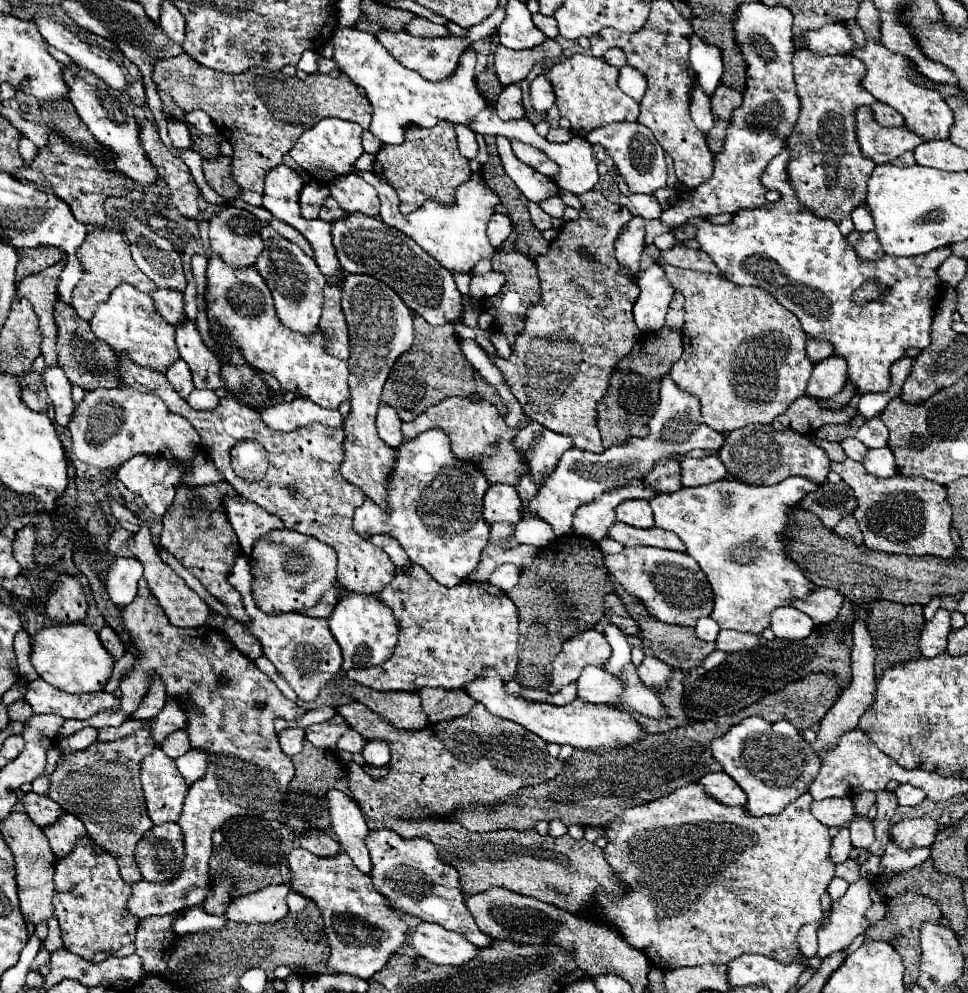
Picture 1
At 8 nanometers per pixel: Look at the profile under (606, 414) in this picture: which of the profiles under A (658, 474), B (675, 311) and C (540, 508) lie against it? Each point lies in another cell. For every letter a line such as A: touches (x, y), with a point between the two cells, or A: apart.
A: apart
B: touches (672, 327)
C: touches (648, 421)

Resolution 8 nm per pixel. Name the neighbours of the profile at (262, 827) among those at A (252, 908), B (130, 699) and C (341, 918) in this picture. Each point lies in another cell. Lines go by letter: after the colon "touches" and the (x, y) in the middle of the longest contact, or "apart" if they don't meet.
A: touches (262, 889)
B: touches (208, 863)
C: touches (288, 865)

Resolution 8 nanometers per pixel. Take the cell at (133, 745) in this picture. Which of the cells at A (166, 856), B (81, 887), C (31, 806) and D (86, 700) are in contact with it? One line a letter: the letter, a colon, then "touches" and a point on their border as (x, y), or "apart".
A: touches (134, 851)
B: touches (118, 868)
C: touches (56, 802)
D: apart

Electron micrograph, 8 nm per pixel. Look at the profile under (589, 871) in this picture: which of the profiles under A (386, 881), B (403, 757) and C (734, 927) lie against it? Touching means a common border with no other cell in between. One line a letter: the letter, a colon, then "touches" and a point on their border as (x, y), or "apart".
A: touches (435, 849)
B: touches (396, 818)
C: touches (602, 891)

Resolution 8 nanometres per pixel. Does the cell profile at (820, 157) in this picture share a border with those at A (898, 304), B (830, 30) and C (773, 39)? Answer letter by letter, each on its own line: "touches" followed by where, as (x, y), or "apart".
A: touches (802, 205)
B: touches (820, 56)
C: touches (796, 94)

